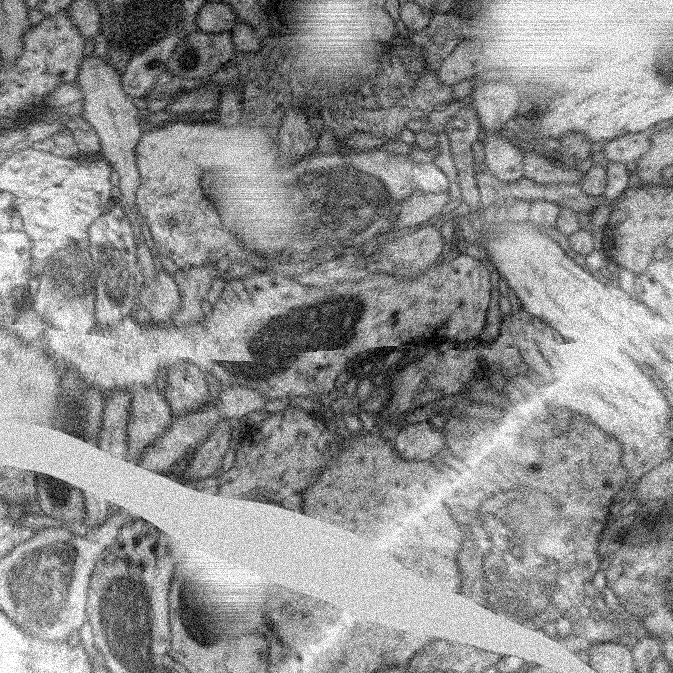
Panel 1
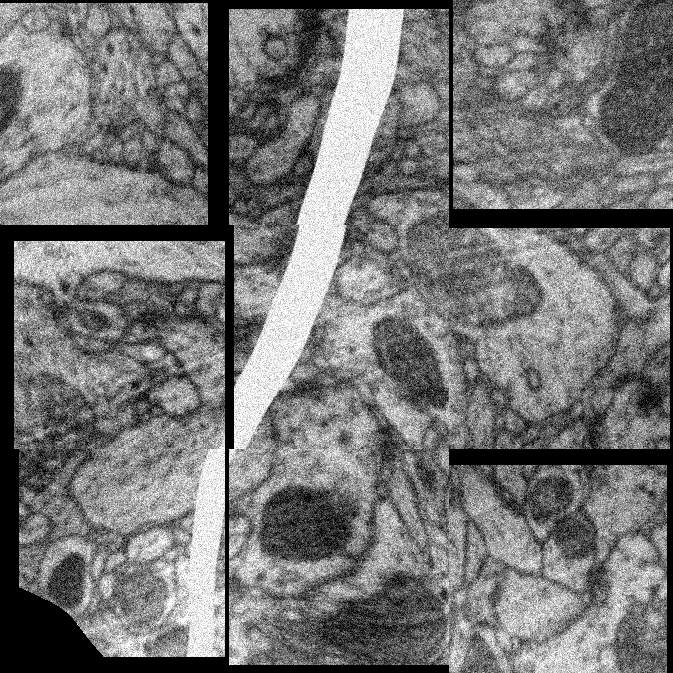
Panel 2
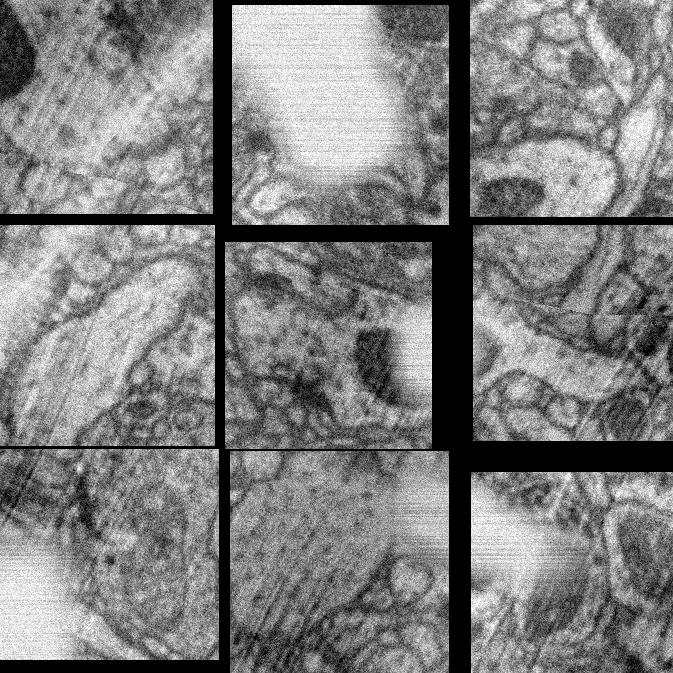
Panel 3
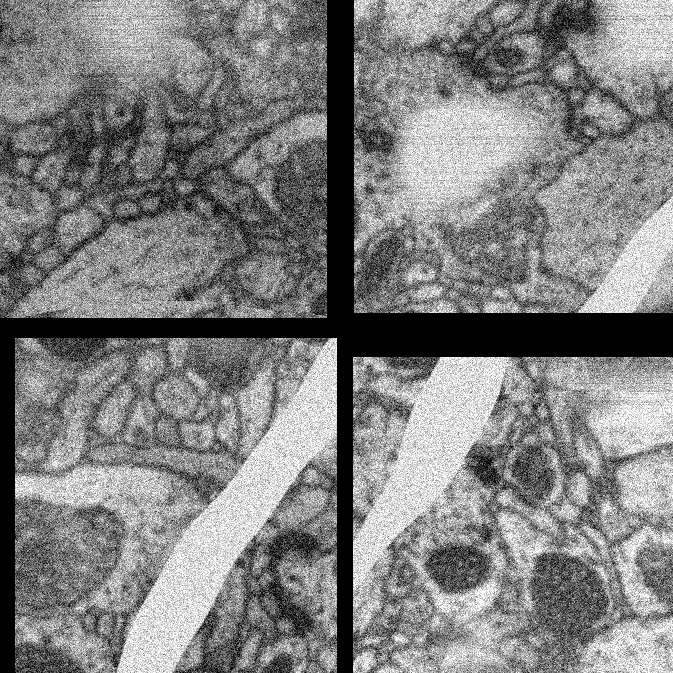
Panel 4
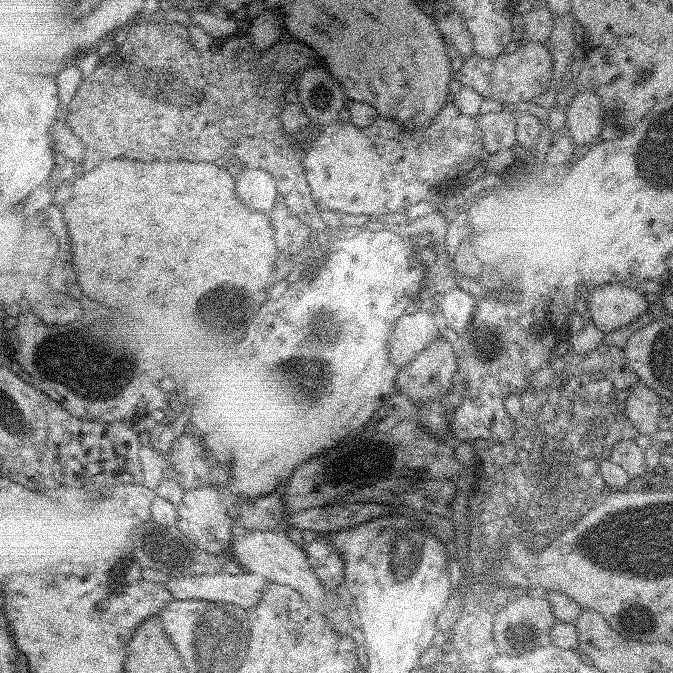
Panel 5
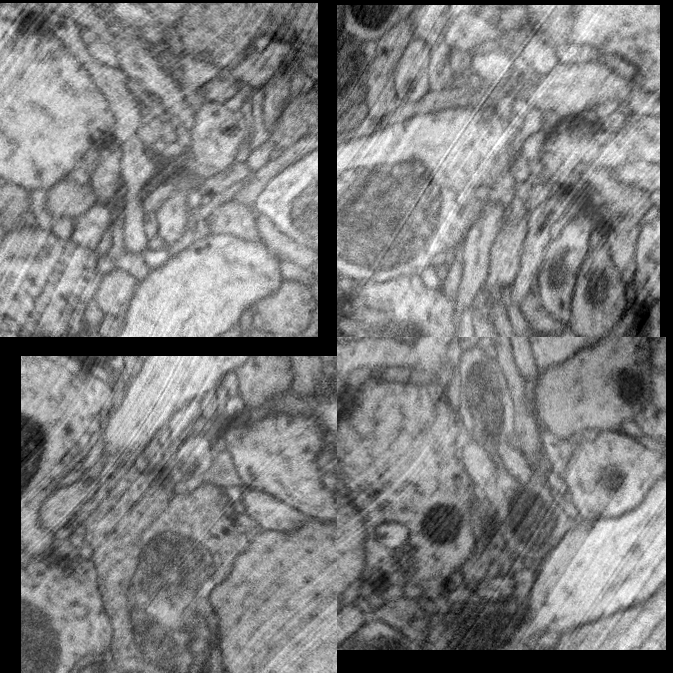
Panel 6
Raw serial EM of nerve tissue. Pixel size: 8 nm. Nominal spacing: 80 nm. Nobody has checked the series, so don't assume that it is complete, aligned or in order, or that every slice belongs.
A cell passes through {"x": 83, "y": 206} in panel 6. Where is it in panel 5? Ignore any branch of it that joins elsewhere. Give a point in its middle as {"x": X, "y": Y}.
{"x": 584, "y": 119}

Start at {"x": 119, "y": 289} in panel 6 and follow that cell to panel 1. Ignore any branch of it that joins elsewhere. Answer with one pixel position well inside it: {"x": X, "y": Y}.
{"x": 539, "y": 212}

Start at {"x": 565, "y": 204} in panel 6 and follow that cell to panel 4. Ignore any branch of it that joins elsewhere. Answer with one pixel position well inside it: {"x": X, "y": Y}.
{"x": 248, "y": 653}

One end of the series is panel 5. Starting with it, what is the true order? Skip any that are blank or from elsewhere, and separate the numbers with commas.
5, 3, 1, 2, 4, 6

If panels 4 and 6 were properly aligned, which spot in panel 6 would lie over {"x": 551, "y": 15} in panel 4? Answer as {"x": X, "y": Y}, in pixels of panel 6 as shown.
{"x": 212, "y": 420}

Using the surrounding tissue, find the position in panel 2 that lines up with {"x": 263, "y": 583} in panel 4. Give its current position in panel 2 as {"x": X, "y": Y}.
{"x": 589, "y": 396}

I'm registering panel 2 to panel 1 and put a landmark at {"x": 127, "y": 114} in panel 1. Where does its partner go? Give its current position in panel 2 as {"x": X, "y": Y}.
{"x": 657, "y": 308}

